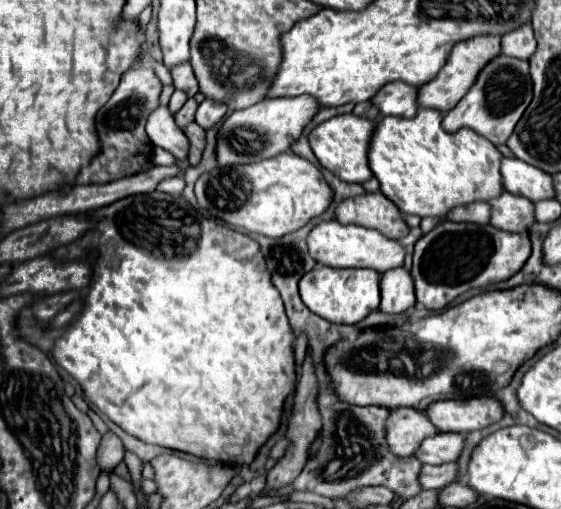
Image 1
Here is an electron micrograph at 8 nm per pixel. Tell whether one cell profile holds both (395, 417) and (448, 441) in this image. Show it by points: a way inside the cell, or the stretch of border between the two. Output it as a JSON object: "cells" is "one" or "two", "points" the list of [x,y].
{"cells":"two","points":[[415,455],[417,449],[420,448],[420,444],[422,444],[422,442],[426,438],[439,434],[439,431]]}

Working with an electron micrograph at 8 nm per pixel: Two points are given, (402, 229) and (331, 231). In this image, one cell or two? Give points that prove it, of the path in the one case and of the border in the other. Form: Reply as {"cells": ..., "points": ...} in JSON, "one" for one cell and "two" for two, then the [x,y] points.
{"cells":"two","points":[[335,219],[343,225],[355,224],[364,226],[364,228],[378,230],[385,237],[400,241]]}

